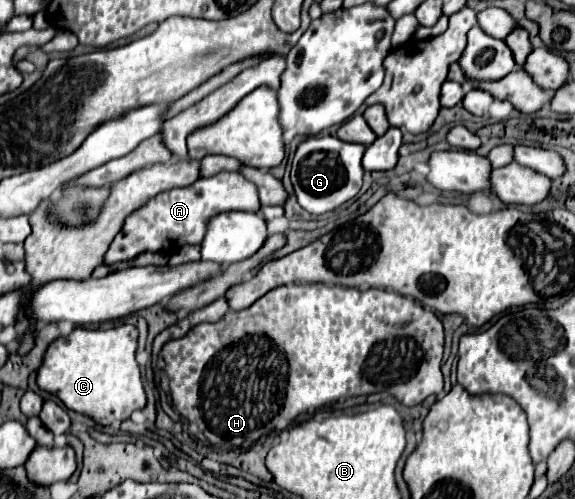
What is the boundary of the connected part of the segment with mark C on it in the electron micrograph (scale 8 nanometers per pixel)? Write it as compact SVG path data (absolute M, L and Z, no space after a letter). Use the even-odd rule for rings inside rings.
M122 324L110 330L74 328L72 334L56 338L50 344L36 382L42 390L56 394L66 408L86 414L102 426L124 422L134 410L142 410L146 406L142 374L134 358L136 348L138 328L132 324Z

